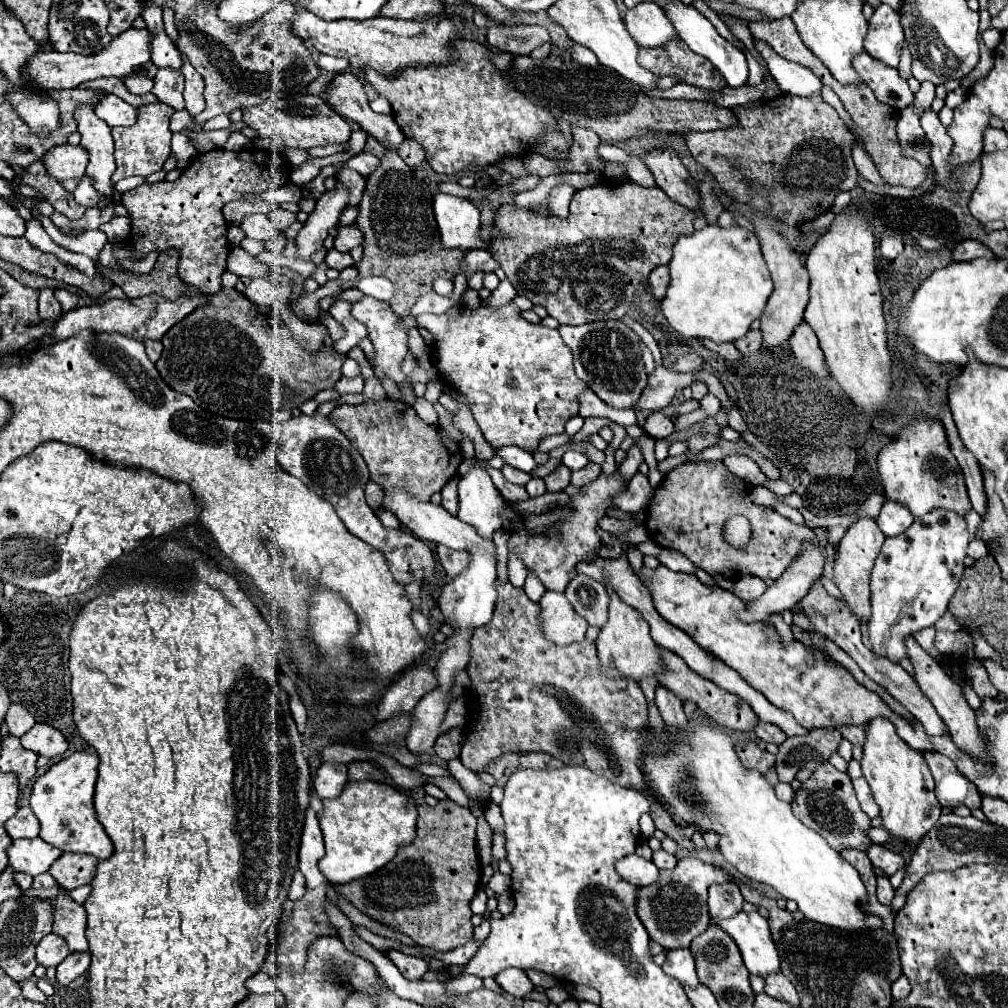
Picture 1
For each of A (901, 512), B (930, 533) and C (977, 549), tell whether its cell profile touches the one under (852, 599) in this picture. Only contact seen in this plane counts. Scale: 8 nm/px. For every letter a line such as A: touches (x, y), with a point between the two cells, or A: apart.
A: touches (879, 527)
B: touches (869, 579)
C: apart

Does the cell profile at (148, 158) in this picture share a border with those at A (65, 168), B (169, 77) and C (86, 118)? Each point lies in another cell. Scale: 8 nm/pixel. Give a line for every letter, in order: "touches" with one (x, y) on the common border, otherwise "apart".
A: apart
B: touches (167, 104)
C: touches (113, 156)

